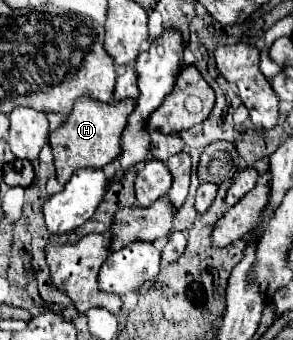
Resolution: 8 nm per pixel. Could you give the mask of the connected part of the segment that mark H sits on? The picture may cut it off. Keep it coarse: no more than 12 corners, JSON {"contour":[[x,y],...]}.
{"contour":[[79,98],[53,132],[57,180],[121,154],[135,100]]}

